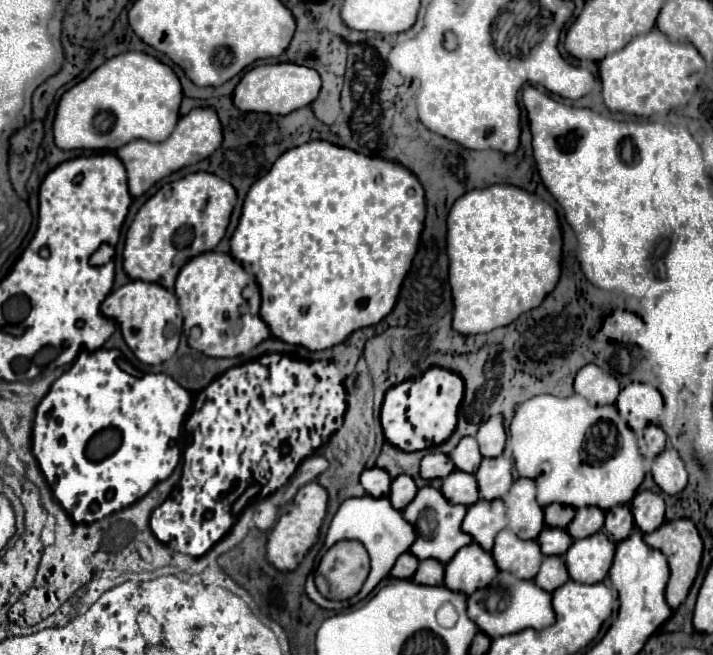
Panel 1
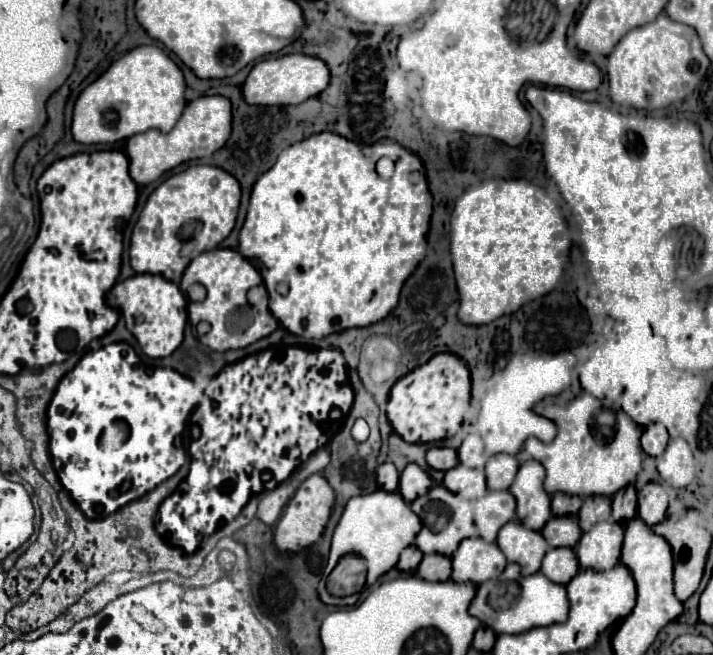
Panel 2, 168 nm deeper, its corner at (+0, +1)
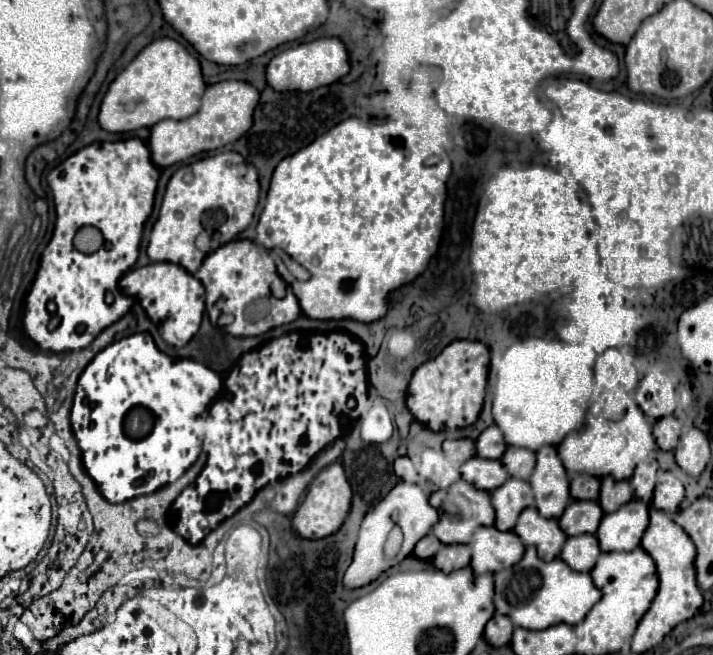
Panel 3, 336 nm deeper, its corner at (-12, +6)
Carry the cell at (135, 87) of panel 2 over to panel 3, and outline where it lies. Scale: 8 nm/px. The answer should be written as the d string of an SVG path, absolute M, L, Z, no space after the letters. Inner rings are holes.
M160 38L148 44L110 84L98 122L108 132L130 132L150 128L166 118L184 120L198 112L204 88L200 62L178 40Z

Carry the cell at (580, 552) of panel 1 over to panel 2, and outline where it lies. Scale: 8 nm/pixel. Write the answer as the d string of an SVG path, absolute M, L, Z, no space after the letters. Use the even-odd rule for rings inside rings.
M612 521L598 523L596 527L582 533L576 545L576 557L582 569L606 571L618 565L620 547L624 539L624 527Z

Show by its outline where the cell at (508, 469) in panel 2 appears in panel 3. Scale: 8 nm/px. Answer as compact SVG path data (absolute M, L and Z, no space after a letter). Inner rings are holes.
M510 446L504 456L502 456L502 462L508 470L508 474L512 478L530 478L534 466L536 466L536 454L528 448L516 448L516 446Z

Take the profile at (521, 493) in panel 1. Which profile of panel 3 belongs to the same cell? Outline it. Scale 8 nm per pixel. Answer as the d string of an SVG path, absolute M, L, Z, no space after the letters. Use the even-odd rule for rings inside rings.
M542 446L536 454L538 462L530 476L536 508L544 518L558 518L570 502L568 472L562 466L556 446Z

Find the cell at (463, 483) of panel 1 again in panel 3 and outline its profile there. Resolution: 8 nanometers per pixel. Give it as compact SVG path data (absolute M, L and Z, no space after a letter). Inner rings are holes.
M474 456L462 464L462 476L480 490L496 490L496 486L504 484L508 478L500 460L486 460L480 456Z

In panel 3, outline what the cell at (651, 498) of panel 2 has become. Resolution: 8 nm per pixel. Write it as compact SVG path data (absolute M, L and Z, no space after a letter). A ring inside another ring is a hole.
M668 478L658 482L658 486L654 488L654 496L652 496L652 506L664 512L676 512L678 504L684 498L684 486L678 478Z

